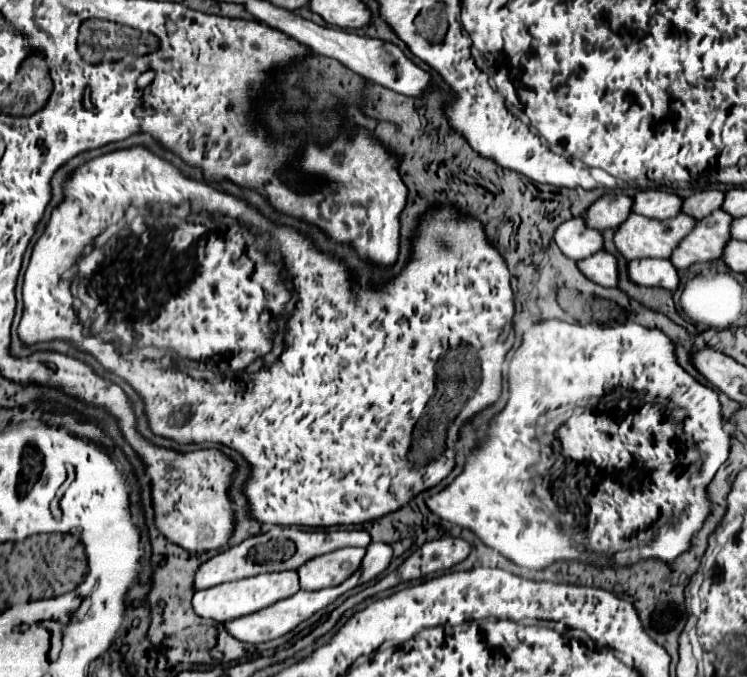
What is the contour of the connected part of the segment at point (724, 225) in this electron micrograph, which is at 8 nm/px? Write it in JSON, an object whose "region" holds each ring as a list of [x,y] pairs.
{"region":[[[716,210],[714,214],[698,220],[696,228],[682,240],[682,244],[670,256],[678,270],[690,268],[696,262],[710,262],[722,256],[726,242],[730,242],[730,214]]]}

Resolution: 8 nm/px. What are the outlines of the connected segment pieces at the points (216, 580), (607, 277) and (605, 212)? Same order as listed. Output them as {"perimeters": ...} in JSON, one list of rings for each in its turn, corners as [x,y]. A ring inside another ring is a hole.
{"perimeters":[[[[276,526],[264,534],[252,536],[244,540],[240,546],[232,546],[214,558],[210,558],[196,574],[196,590],[210,588],[222,582],[232,582],[232,580],[242,580],[250,576],[258,576],[264,572],[278,572],[278,570],[296,570],[304,562],[322,556],[326,552],[334,552],[338,548],[346,546],[362,546],[366,548],[370,544],[370,534],[366,530],[300,530],[296,526]]],[[[604,250],[590,256],[590,258],[580,260],[578,268],[582,270],[582,274],[586,274],[586,278],[590,278],[592,282],[596,282],[600,286],[610,286],[610,288],[618,286],[616,256],[604,252]]],[[[606,194],[588,208],[584,216],[586,224],[594,226],[596,230],[618,228],[630,216],[632,204],[632,198],[626,194]]]]}

